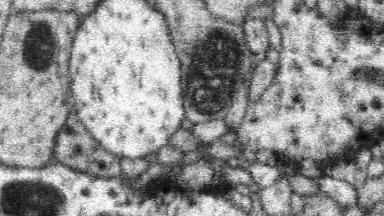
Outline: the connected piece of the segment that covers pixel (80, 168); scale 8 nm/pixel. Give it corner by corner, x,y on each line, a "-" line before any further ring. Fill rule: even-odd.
74,110
57,131
51,163
63,164
70,170
94,178
117,178
122,175
119,160
102,149
86,131

